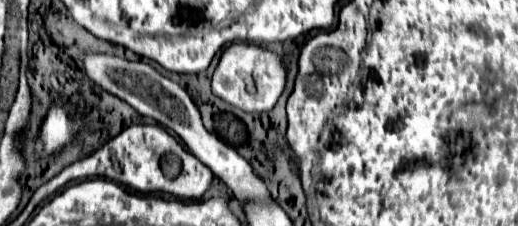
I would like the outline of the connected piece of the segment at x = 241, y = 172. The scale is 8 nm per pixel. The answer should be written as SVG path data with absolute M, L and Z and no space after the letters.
M89 53L83 59L85 63L85 71L89 75L91 81L95 81L99 87L103 87L105 91L117 95L119 99L127 101L135 111L139 111L145 117L155 119L159 125L163 125L165 129L175 131L187 145L187 149L203 163L207 165L215 177L219 177L237 199L241 199L241 203L249 203L249 201L269 201L271 193L267 191L265 183L253 173L249 161L245 161L233 147L229 147L227 143L223 143L217 135L207 133L207 129L201 123L201 115L197 105L191 101L191 97L187 95L185 89L181 89L177 83L173 83L171 79L159 75L151 65L145 63L133 63L115 55L97 55L97 53Z

